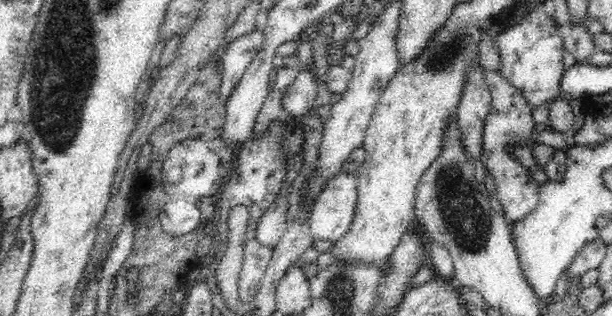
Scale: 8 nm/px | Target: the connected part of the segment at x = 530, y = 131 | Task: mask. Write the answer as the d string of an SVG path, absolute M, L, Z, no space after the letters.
M486 71L484 80L489 86L491 92L491 109L489 115L485 117L485 125L483 125L483 151L481 151L481 160L484 167L494 177L496 183L495 197L499 203L505 208L505 218L511 223L519 221L538 204L540 186L536 180L529 176L529 171L523 164L508 153L507 145L513 146L517 144L527 145L535 142L535 137L539 130L537 123L531 117L534 109L528 104L524 95L513 85L496 71Z

